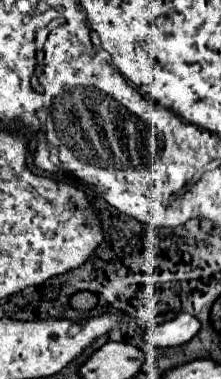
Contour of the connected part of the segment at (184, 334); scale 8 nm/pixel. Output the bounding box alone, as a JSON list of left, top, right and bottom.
[144,313,200,347]

